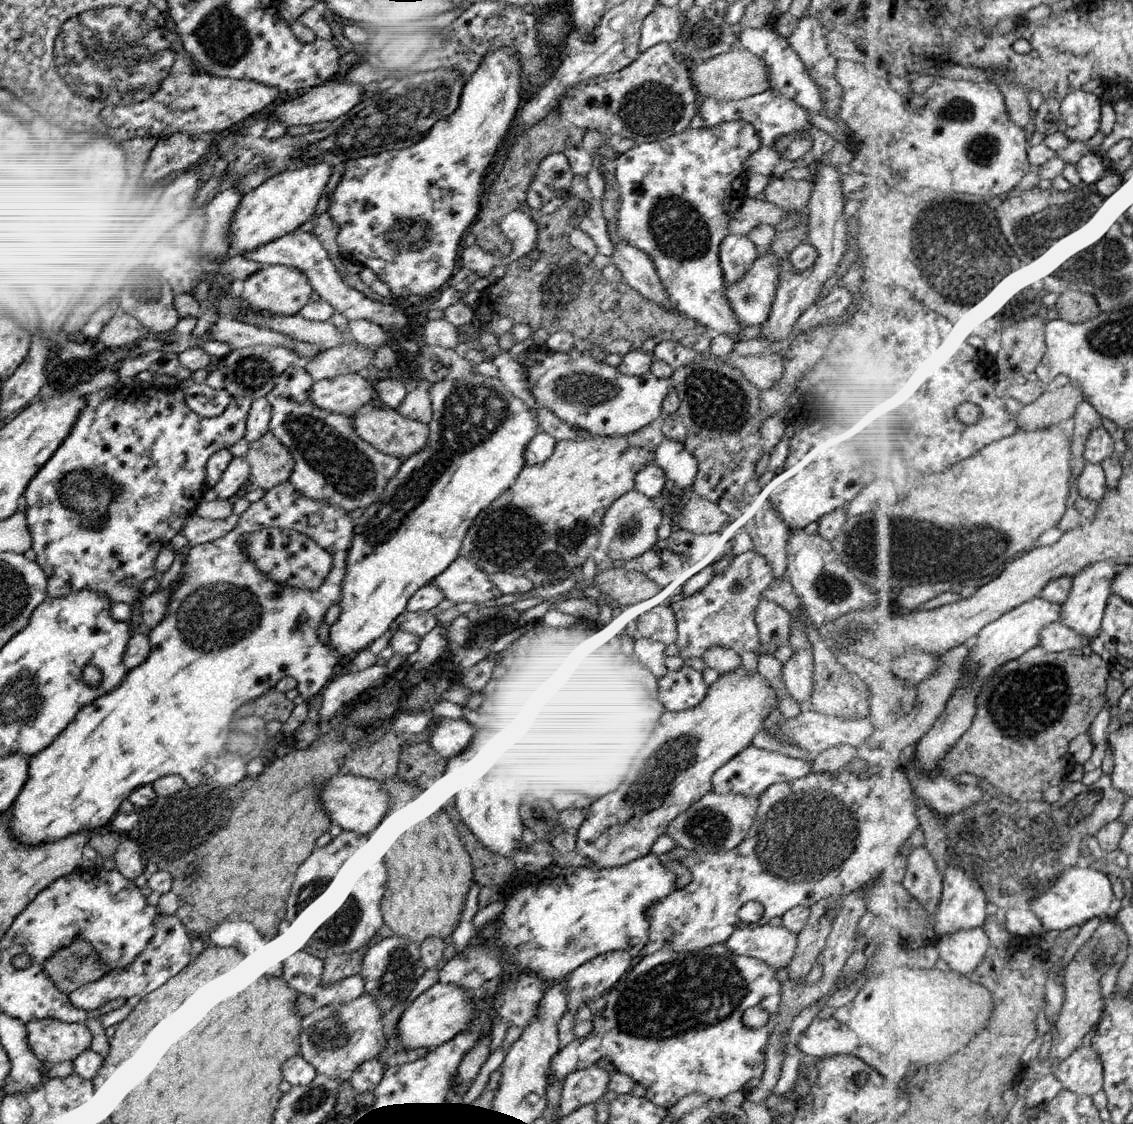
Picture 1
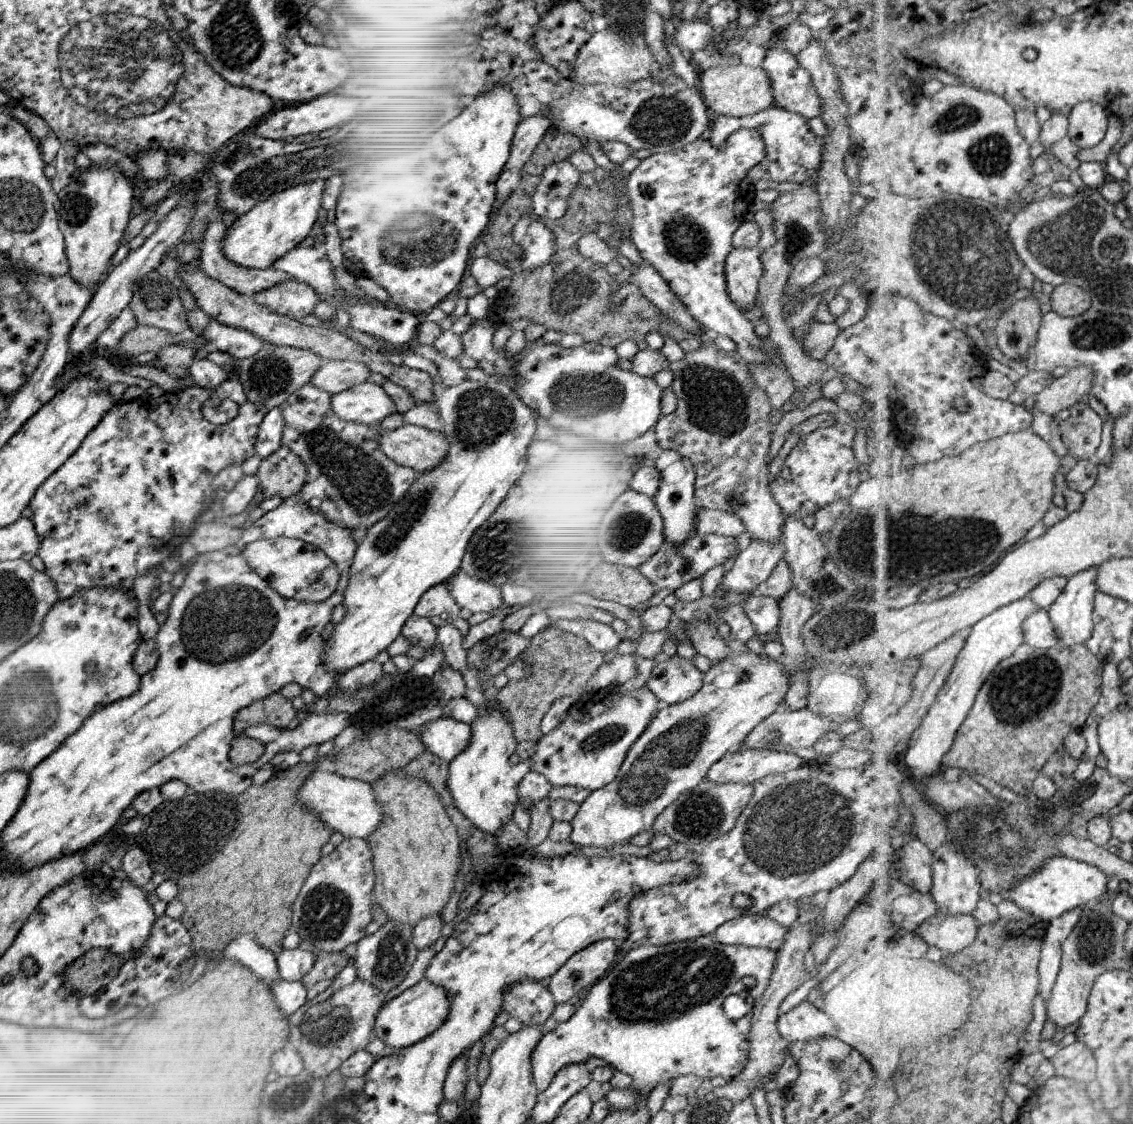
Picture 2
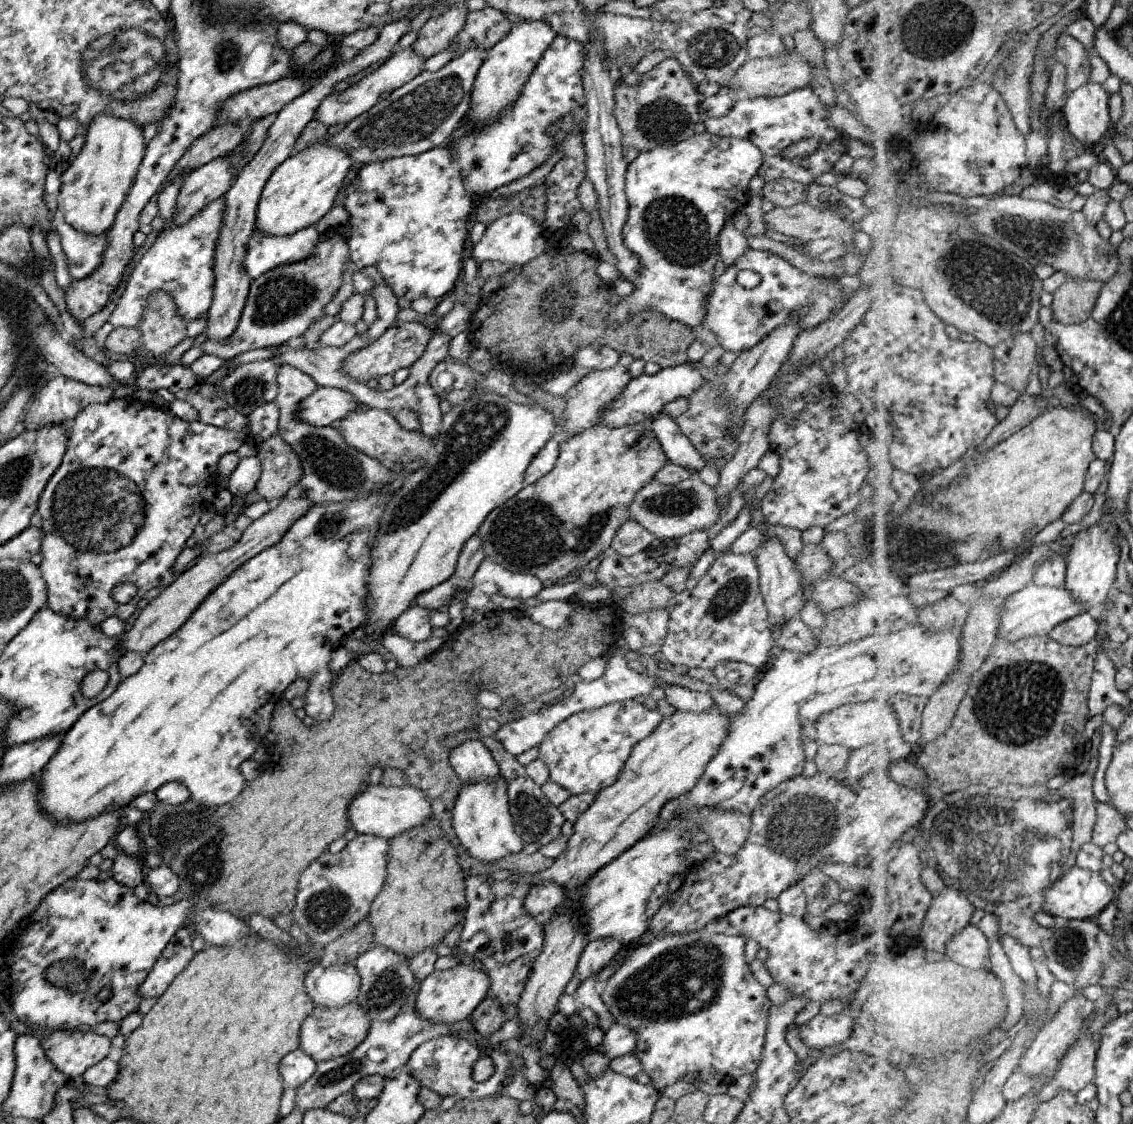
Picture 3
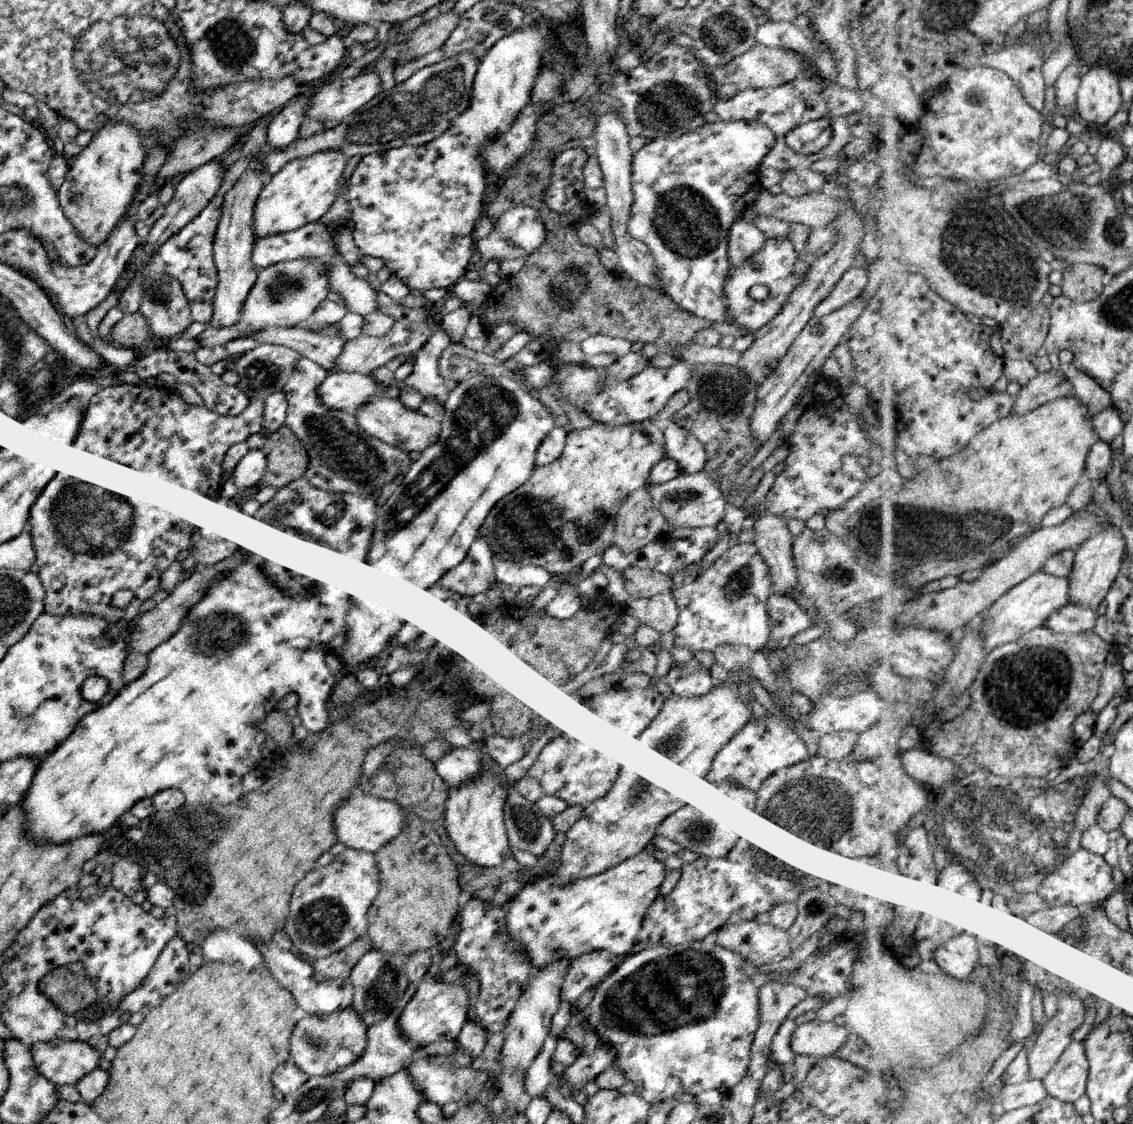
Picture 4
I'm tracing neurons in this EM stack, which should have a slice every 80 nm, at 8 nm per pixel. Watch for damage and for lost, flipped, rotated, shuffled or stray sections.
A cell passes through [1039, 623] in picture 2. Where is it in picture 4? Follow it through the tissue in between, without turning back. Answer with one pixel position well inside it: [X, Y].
[1073, 618]

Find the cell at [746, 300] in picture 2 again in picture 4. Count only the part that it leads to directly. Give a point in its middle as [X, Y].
[743, 241]

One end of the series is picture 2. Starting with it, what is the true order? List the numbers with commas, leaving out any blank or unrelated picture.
2, 1, 4, 3

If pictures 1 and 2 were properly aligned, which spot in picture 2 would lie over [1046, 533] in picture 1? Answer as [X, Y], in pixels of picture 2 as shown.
[1041, 527]

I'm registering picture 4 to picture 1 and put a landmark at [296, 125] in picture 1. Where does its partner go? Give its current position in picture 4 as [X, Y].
[306, 124]

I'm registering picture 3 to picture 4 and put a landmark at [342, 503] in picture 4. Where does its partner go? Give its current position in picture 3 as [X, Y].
[334, 518]

